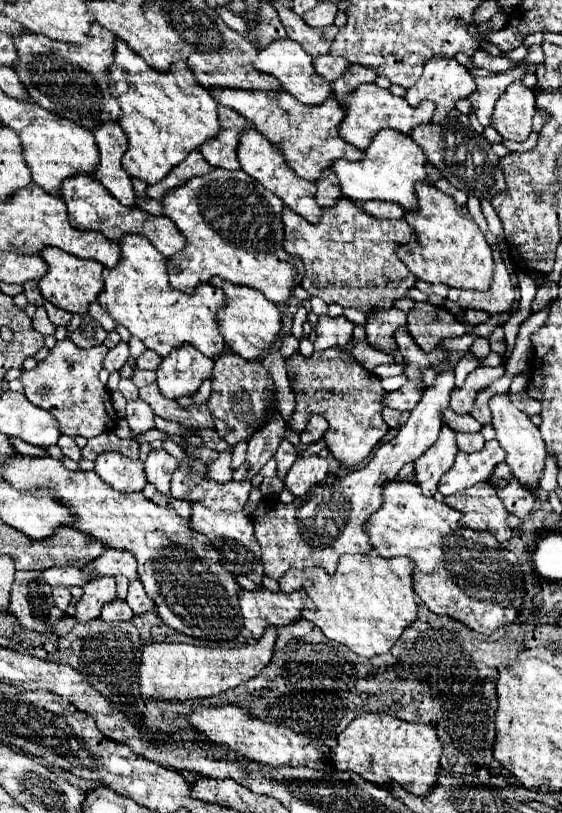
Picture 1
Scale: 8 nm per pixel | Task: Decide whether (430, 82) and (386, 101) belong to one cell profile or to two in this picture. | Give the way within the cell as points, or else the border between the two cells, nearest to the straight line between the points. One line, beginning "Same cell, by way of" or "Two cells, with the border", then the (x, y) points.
Two cells, with the border (404, 97), (413, 107), (418, 107), (420, 104), (428, 100), (433, 101), (433, 103), (435, 103), (436, 105), (436, 109), (432, 118), (432, 122)

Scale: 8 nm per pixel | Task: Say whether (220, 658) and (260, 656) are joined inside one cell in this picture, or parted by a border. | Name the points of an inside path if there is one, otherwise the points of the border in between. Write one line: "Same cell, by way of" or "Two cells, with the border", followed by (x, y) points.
Same cell, by way of (240, 656)

